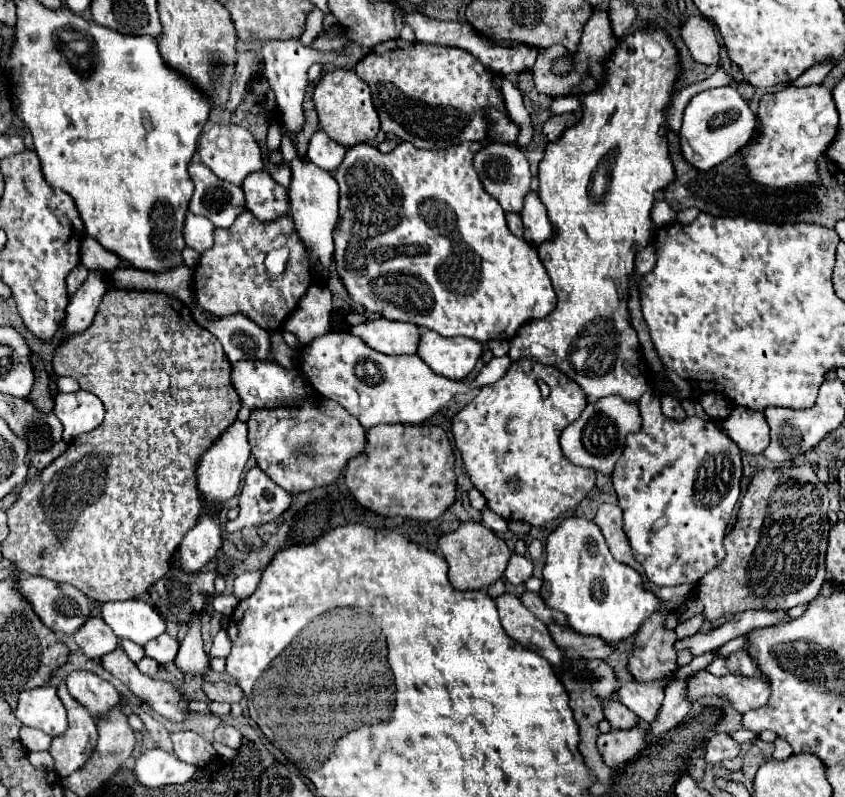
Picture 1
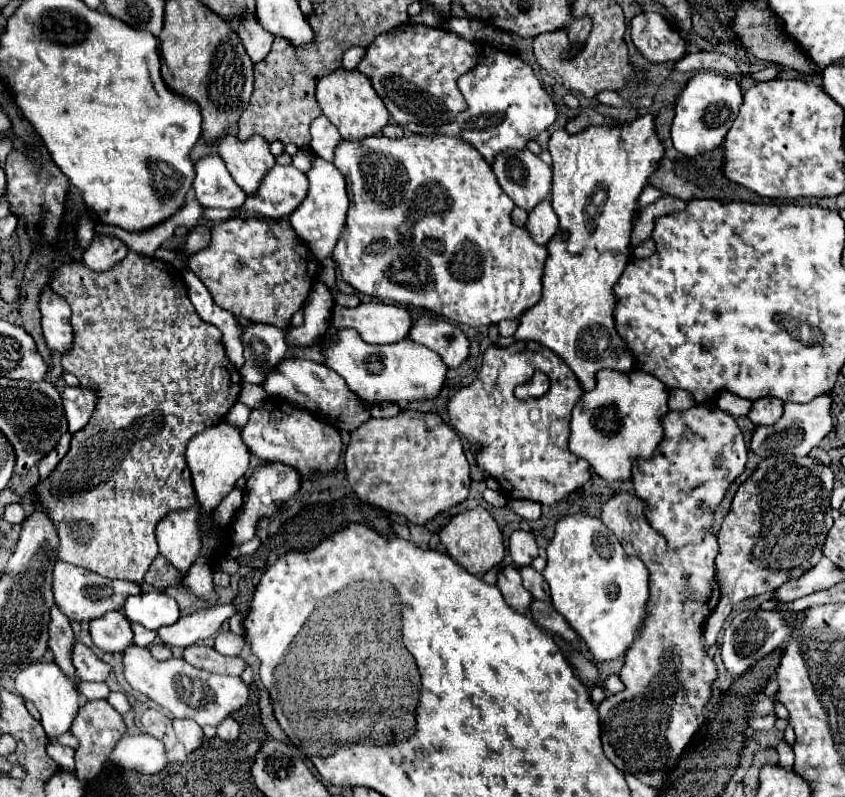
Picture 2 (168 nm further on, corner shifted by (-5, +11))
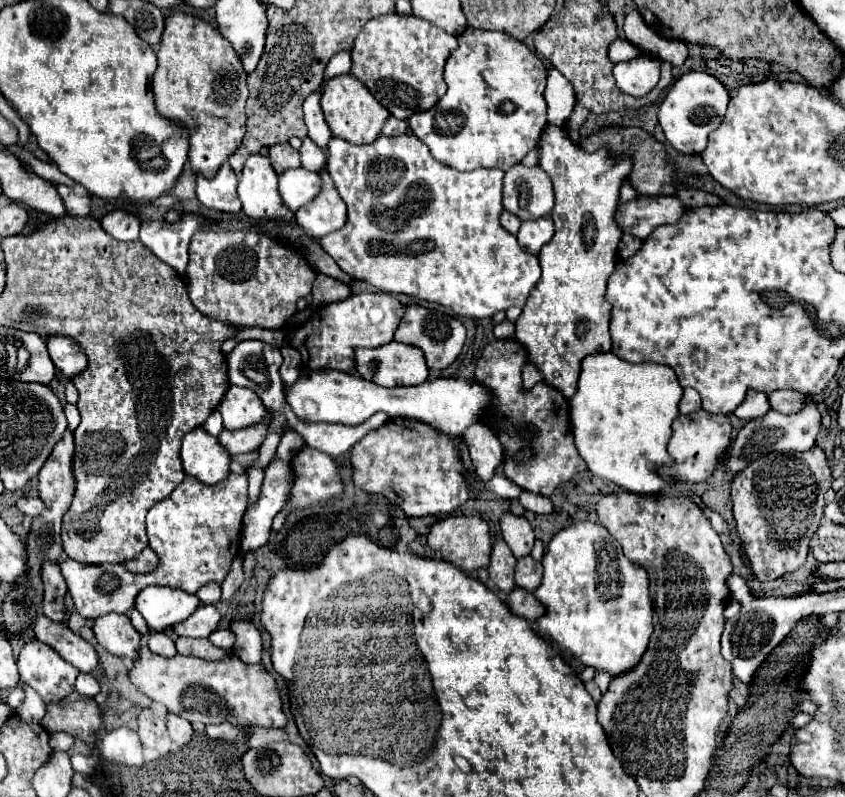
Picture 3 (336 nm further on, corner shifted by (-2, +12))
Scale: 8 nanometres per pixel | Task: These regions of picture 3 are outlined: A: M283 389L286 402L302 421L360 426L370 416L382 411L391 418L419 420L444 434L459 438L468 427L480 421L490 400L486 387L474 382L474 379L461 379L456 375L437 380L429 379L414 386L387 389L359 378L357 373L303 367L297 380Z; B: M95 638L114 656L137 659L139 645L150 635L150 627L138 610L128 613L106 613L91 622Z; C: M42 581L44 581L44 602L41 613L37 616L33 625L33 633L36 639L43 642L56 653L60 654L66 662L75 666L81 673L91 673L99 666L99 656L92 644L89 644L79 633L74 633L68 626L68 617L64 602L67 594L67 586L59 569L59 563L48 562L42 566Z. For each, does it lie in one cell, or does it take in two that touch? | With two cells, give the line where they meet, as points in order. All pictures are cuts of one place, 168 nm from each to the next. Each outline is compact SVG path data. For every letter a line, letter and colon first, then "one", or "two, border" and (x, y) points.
A: one
B: two, border (127, 613), (131, 625), (143, 638)
C: two, border (42, 611), (51, 621), (60, 622), (66, 620)

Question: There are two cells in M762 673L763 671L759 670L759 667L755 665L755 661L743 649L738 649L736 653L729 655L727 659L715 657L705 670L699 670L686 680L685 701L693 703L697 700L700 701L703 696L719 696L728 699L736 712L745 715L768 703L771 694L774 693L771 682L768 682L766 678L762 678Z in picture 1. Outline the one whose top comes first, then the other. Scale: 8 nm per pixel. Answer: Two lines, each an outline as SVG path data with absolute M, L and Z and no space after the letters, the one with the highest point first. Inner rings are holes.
M738 649L736 653L729 655L727 659L715 657L705 671L717 677L724 677L726 674L741 674L743 677L759 677L763 673L755 665L755 661L751 659L747 651L743 649Z
M703 669L686 681L684 698L687 703L700 701L703 696L719 696L728 699L732 708L742 715L764 706L774 693L771 682L762 676L726 674L717 677Z

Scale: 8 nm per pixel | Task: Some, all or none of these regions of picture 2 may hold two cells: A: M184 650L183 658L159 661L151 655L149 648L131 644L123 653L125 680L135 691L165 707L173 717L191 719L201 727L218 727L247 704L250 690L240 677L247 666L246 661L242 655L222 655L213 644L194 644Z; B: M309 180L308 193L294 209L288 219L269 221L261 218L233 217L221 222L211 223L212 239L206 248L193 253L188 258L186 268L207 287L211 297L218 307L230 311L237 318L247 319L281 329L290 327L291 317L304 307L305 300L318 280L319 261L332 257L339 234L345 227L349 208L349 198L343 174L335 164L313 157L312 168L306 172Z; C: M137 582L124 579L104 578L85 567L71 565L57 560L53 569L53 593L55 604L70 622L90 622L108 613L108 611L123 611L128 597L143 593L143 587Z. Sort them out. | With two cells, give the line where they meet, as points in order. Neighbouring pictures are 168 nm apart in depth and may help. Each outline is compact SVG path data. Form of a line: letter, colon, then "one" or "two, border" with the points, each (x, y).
A: two, border (181, 658), (203, 670), (239, 676)
B: two, border (287, 219), (292, 230), (318, 261)
C: one

